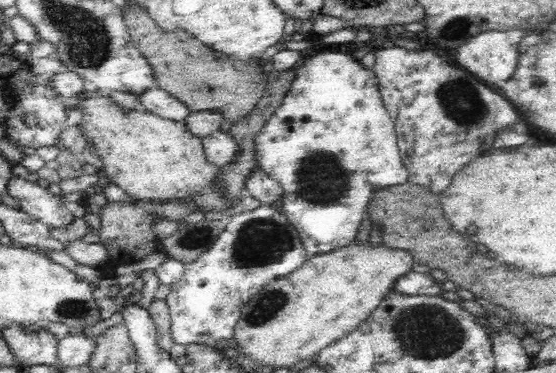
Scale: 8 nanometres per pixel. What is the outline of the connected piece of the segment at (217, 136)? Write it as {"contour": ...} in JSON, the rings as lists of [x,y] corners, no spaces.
{"contour":[[[215,130],[209,136],[202,138],[204,148],[206,149],[205,155],[210,162],[214,162],[218,166],[229,166],[235,163],[239,154],[241,154],[240,143],[230,130]]]}

